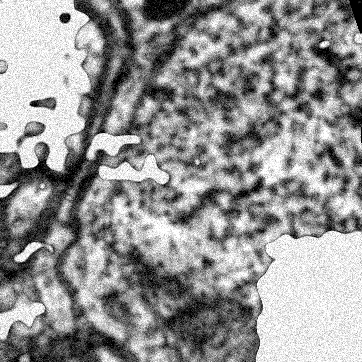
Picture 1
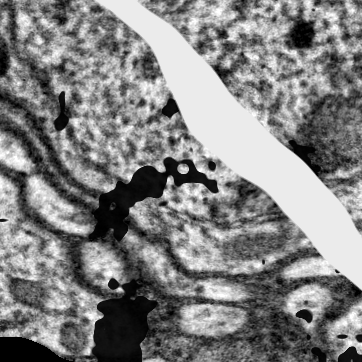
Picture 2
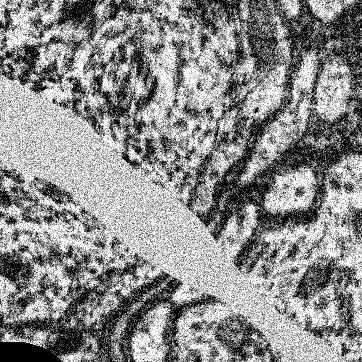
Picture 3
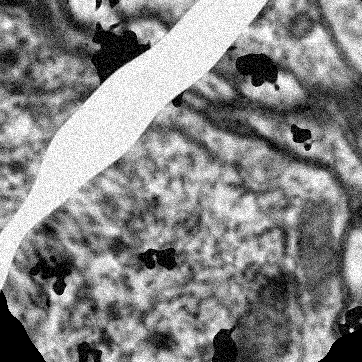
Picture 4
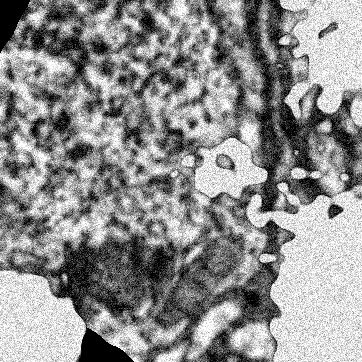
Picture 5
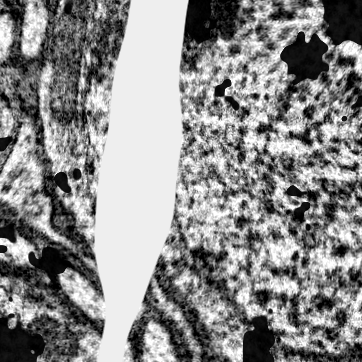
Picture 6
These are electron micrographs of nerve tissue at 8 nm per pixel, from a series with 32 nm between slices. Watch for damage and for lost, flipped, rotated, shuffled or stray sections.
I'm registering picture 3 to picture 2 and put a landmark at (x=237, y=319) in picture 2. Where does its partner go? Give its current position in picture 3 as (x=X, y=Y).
(x=337, y=62)

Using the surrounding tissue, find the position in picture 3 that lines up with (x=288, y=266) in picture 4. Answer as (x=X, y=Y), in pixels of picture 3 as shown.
(x=235, y=21)

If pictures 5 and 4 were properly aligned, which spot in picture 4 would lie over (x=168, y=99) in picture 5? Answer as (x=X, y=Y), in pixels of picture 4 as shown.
(x=160, y=219)

